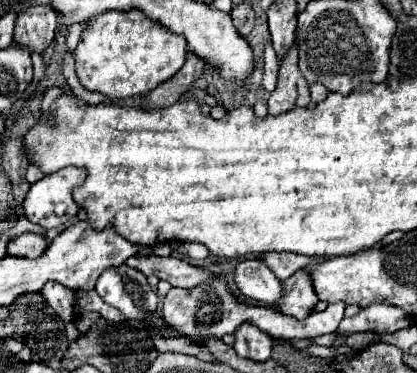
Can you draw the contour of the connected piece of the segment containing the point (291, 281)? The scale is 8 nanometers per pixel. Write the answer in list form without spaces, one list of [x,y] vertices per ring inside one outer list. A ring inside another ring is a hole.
[[[298,270],[282,284],[284,284],[282,286],[284,294],[282,294],[282,298],[278,298],[274,308],[296,320],[308,318],[314,312],[314,306],[318,304],[318,296],[312,288],[310,274],[306,270]]]

